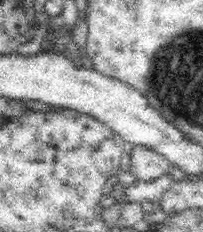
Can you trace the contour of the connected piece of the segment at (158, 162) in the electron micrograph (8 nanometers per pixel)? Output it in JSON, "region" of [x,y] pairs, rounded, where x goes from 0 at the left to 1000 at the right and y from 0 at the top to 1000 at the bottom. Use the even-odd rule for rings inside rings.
{"region":[[[660,625],[635,664],[635,741],[690,780],[764,776],[818,750],[837,720],[808,698],[803,672],[709,625]]]}

